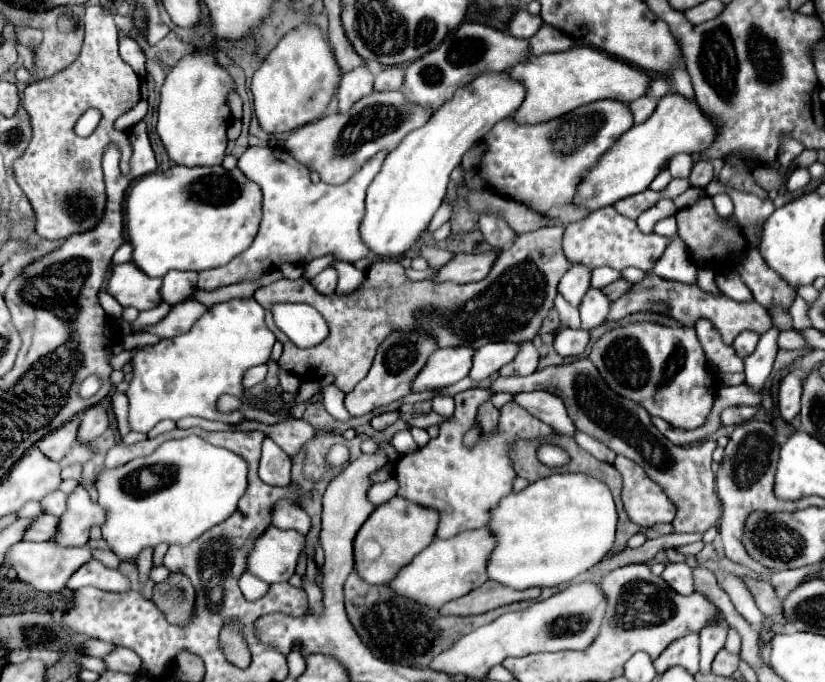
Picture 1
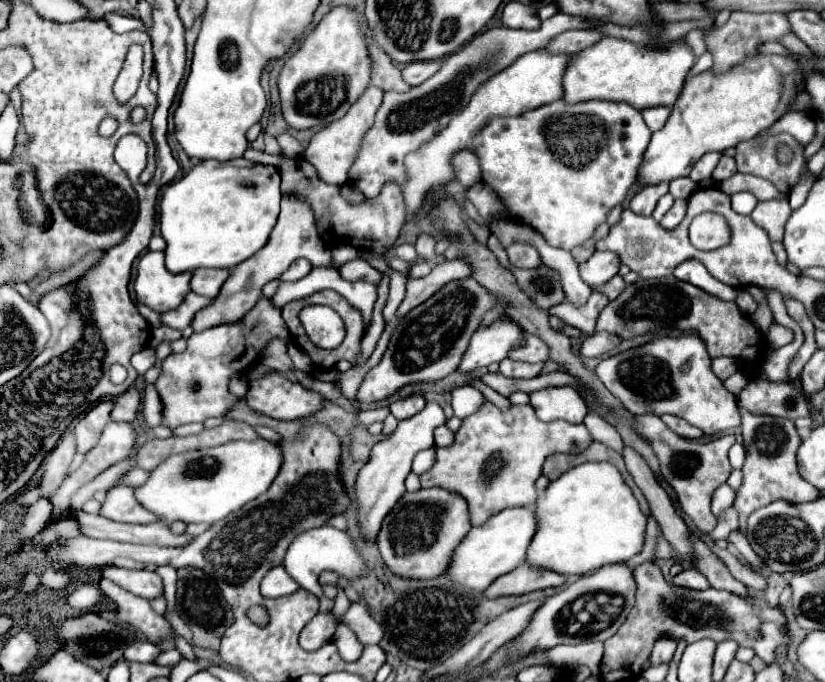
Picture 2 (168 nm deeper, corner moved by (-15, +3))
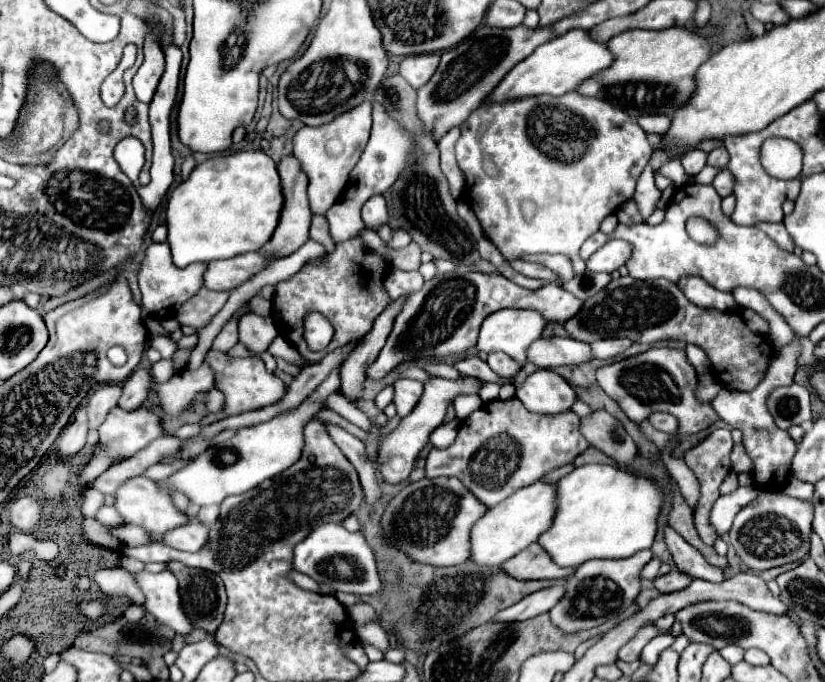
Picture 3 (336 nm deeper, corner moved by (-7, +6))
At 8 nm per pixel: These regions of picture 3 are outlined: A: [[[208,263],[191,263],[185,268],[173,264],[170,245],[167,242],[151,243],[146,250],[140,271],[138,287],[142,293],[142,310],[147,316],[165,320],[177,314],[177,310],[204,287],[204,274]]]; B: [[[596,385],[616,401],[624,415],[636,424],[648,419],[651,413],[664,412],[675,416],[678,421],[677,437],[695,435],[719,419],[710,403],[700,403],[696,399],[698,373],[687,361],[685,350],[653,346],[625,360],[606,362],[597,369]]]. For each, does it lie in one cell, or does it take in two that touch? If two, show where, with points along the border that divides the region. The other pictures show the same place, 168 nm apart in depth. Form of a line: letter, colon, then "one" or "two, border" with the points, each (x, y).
A: one
B: one

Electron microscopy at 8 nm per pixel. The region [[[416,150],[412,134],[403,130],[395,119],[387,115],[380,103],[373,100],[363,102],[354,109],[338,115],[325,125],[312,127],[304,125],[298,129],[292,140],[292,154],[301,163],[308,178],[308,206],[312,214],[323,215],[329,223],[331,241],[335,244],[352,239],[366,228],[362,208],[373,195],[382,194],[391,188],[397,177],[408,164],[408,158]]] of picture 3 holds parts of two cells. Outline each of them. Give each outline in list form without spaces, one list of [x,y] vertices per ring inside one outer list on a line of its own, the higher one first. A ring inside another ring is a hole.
[[[373,100],[363,102],[319,127],[302,124],[293,136],[292,154],[300,161],[301,168],[307,175],[308,206],[310,206],[312,214],[325,214],[339,200],[344,191],[351,170],[357,165],[370,139],[372,102]]]
[[[372,102],[372,128],[370,139],[361,154],[361,158],[353,170],[344,187],[339,200],[324,214],[329,223],[331,241],[335,244],[352,239],[366,228],[362,218],[362,208],[373,195],[382,194],[391,188],[397,177],[408,164],[408,158],[416,150],[415,139],[412,134],[403,130],[395,119],[387,115],[387,111],[380,103]]]

